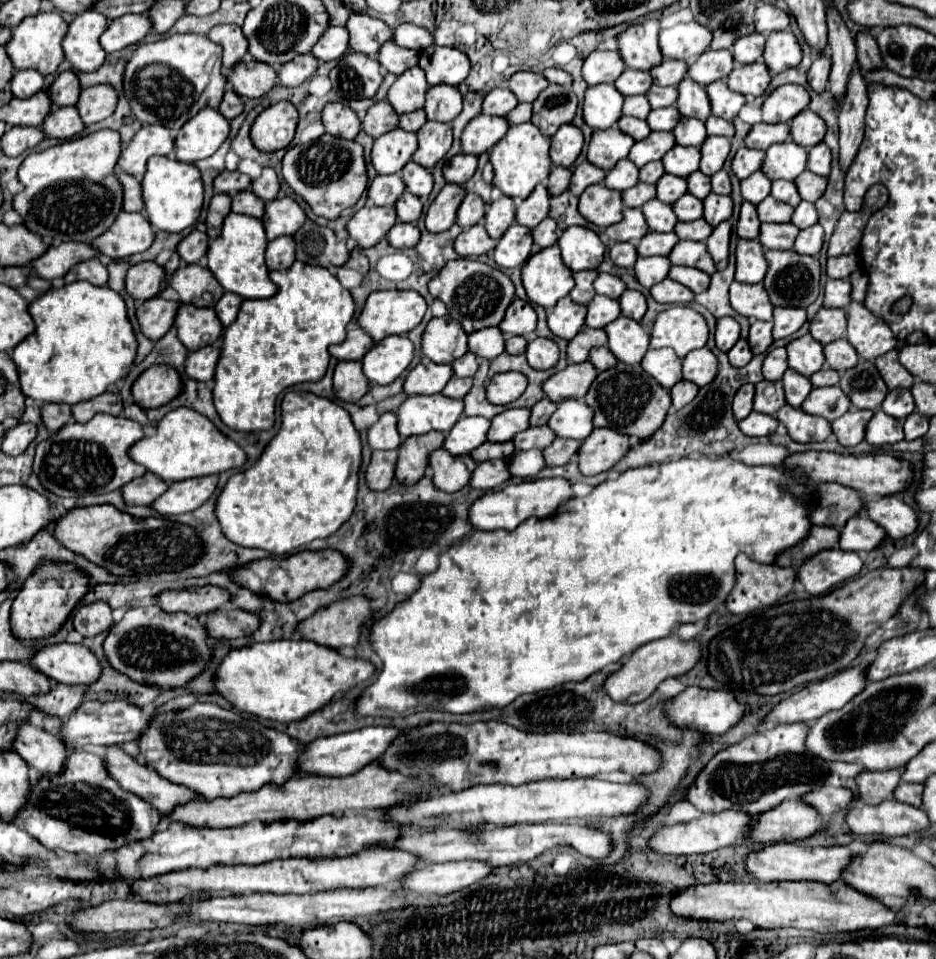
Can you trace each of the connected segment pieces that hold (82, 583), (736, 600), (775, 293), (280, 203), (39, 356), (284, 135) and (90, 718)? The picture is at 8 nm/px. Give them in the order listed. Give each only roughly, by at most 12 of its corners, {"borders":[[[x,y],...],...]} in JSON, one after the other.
{"borders":[[[42,563],[12,603],[22,641],[56,635],[88,591],[76,567]],[[736,557],[736,615],[772,607],[794,589],[796,569]],[[768,249],[764,287],[776,307],[808,307],[818,257]],[[294,199],[266,203],[262,221],[272,241],[294,235],[306,213]],[[76,281],[30,303],[22,393],[68,405],[136,359],[126,303]],[[280,101],[264,109],[250,131],[262,151],[286,149],[298,111]],[[126,701],[82,703],[64,725],[68,749],[140,739],[152,715]]]}

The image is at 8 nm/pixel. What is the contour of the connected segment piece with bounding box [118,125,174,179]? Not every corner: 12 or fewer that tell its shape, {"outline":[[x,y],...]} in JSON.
{"outline":[[146,125],[122,149],[118,167],[142,179],[152,155],[174,151],[174,133]]}

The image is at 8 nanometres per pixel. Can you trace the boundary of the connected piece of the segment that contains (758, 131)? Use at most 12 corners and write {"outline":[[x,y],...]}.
{"outline":[[758,123],[746,147],[766,151],[790,139],[788,123]]}

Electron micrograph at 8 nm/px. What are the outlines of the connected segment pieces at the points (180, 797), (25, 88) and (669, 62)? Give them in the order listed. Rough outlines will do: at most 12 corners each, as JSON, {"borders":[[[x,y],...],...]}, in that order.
{"borders":[[[108,747],[108,773],[122,789],[162,815],[198,793],[162,779],[118,747]],[[34,69],[16,71],[10,89],[28,99],[44,89],[44,77]],[[664,59],[650,73],[656,85],[678,85],[688,65]]]}

